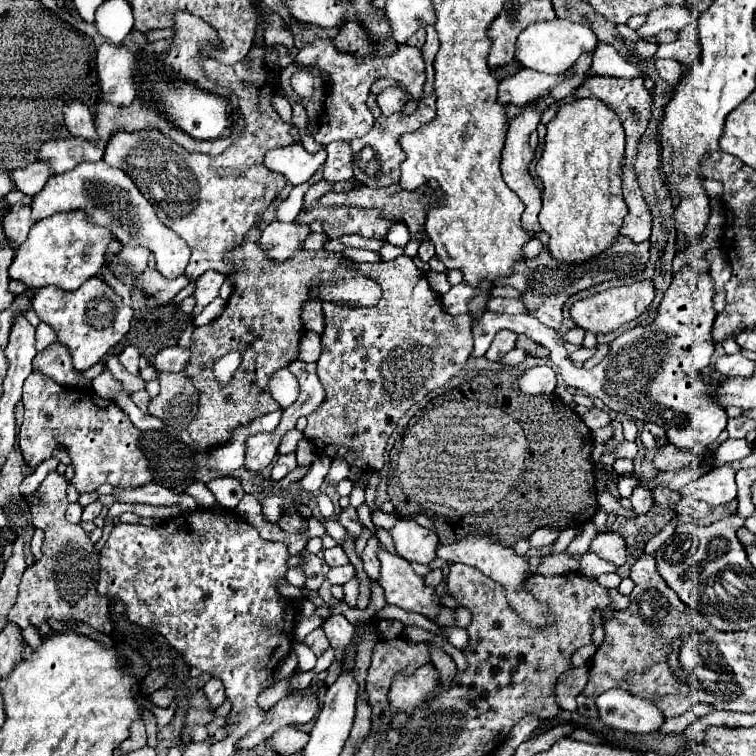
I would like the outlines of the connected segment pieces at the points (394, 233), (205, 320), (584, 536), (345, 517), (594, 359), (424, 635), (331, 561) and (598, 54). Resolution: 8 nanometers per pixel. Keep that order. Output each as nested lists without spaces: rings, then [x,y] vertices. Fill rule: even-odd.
[[[397,222],[397,224],[393,225],[388,232],[386,240],[400,247],[405,247],[410,240],[410,232],[403,222]]]
[[[215,298],[199,316],[195,316],[195,326],[205,326],[205,324],[209,324],[209,322],[213,322],[215,318],[219,318],[221,316],[221,312],[225,310],[225,300],[221,300],[221,298]]]
[[[589,522],[589,524],[585,526],[585,530],[587,530],[587,532],[581,532],[581,534],[569,544],[567,552],[569,552],[571,556],[573,556],[573,554],[585,554],[587,548],[589,548],[589,544],[591,544],[591,540],[595,538],[595,524],[593,524],[593,522]]]
[[[351,506],[345,508],[345,510],[341,512],[339,522],[341,522],[341,526],[347,528],[347,532],[349,532],[353,538],[359,538],[359,536],[361,536],[361,532],[363,532],[363,524],[359,524],[359,518],[357,518],[355,508],[351,508]]]
[[[598,344],[597,349],[597,353],[583,363],[583,368],[591,369],[596,366],[607,355],[609,346],[608,344]]]
[[[405,626],[405,638],[411,640],[411,642],[429,642],[433,640],[433,636],[429,632],[425,632],[423,628],[417,628],[417,626]]]
[[[333,546],[333,548],[325,550],[325,552],[323,552],[323,558],[325,558],[325,562],[327,562],[329,566],[345,566],[345,564],[349,564],[349,558],[347,558],[347,554],[343,552],[341,546]]]
[[[599,44],[597,50],[593,52],[593,66],[589,70],[589,76],[593,74],[631,80],[643,76],[643,70],[625,60],[623,56],[619,56],[619,52],[611,44]]]

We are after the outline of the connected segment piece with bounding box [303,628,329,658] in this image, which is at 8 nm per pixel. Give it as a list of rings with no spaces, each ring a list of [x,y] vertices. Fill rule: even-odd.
[[[317,628],[317,630],[313,630],[311,634],[307,634],[307,638],[303,640],[303,644],[305,644],[307,648],[311,648],[317,658],[329,648],[329,642],[327,642],[327,638],[325,638],[325,634],[323,634],[323,628]]]

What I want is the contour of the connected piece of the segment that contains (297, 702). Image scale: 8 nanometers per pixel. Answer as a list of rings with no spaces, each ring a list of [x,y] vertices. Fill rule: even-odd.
[[[291,692],[289,696],[281,698],[267,712],[267,720],[263,724],[259,724],[259,728],[255,728],[247,736],[243,736],[243,740],[239,740],[239,744],[235,744],[235,748],[251,750],[257,744],[265,742],[275,730],[279,730],[283,726],[299,726],[299,724],[311,722],[317,712],[319,712],[319,702],[313,692]]]

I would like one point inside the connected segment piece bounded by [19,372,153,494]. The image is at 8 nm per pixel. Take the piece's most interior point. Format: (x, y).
(104, 446)

